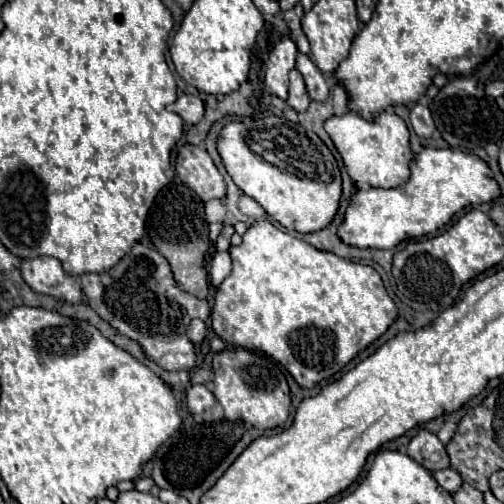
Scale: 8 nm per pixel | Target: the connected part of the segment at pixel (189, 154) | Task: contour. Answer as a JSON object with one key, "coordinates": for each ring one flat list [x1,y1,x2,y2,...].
{"coordinates":[[184,144,176,154,176,174,204,202,226,196,226,184,202,146]]}

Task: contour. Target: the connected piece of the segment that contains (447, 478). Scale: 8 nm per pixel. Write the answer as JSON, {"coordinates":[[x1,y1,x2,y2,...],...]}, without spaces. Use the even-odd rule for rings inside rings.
{"coordinates":[[446,468,446,470,436,470,432,472,434,480,444,488,448,490,450,494,454,494,460,486,462,486,462,476,454,470,454,468]]}

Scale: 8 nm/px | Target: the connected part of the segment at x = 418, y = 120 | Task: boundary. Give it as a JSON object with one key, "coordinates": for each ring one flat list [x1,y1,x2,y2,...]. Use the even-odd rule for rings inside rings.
{"coordinates":[[416,104,410,110,410,124,412,124,414,132,420,138,430,138,432,132,436,130,434,128,434,122,432,122,432,116,430,116,430,110,426,106,422,106,422,104]]}

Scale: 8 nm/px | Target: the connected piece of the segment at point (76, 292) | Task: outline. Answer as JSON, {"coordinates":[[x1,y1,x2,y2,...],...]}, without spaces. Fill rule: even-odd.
{"coordinates":[[38,256,34,260,20,260,20,272,24,282,40,294,50,294,66,302,78,304,82,300,80,282,66,274,62,262,50,256]]}

